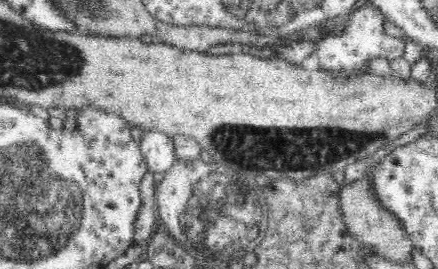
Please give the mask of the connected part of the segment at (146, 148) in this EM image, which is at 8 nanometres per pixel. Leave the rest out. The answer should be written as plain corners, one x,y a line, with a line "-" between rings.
153,129
143,130
138,146
149,169
158,176
163,175
177,160
170,136
163,132

